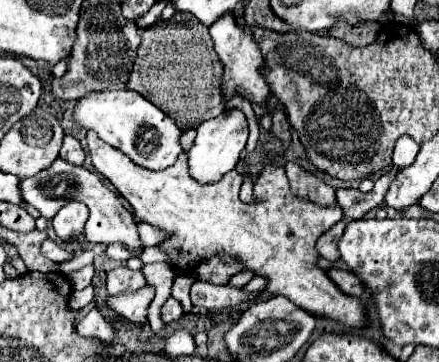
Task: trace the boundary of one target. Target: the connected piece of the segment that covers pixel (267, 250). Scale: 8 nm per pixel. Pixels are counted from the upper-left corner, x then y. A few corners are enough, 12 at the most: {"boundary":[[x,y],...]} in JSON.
{"boundary":[[87,131],[95,169],[189,271],[233,255],[315,317],[369,327],[317,267],[337,203],[297,198],[267,165],[215,185],[131,163]]}

